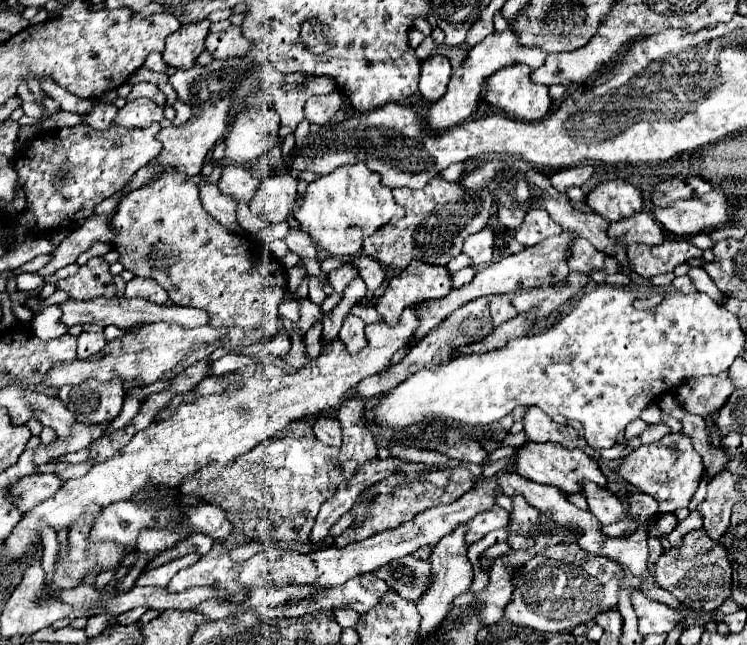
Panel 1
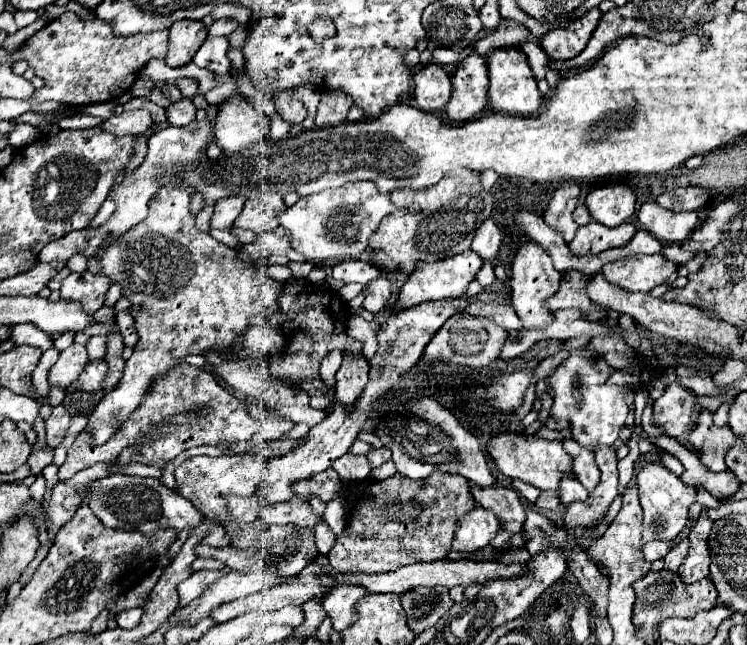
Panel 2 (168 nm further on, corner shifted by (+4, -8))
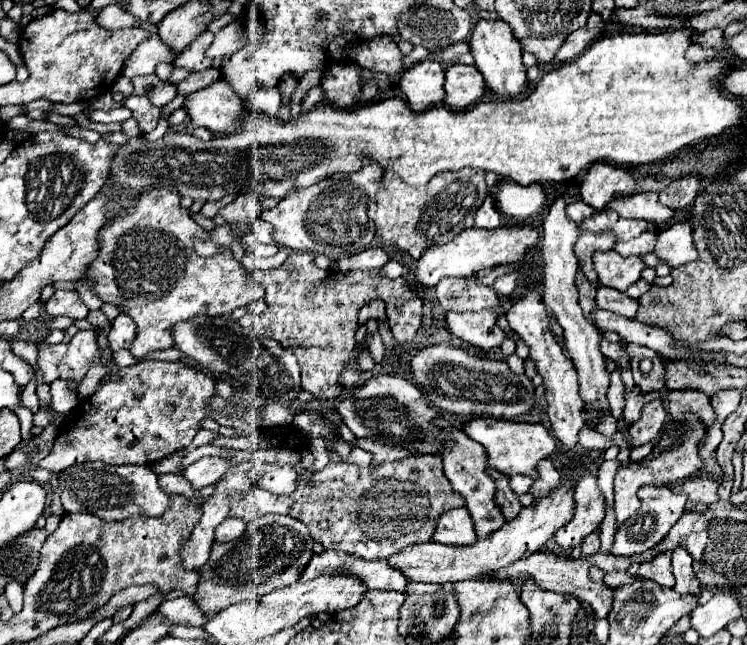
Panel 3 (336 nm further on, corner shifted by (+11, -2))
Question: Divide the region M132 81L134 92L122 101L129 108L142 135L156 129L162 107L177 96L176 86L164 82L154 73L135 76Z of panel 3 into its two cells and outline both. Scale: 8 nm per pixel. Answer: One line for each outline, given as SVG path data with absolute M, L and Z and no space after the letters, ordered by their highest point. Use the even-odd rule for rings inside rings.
M154 73L135 76L131 81L134 86L132 95L147 96L150 102L160 109L177 96L176 86L160 80Z
M130 95L122 101L122 105L129 108L132 118L136 120L142 135L147 135L156 129L160 121L161 109L154 106L144 95Z

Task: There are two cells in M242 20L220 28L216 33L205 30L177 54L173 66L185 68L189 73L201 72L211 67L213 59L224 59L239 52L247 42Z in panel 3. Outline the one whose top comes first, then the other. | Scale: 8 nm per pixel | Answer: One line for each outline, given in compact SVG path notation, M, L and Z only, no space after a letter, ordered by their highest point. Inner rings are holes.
M242 20L231 22L214 33L212 44L206 50L206 57L224 59L225 56L237 53L246 44L246 37Z
M205 30L200 36L188 45L180 54L177 54L173 66L185 68L189 73L201 72L211 67L213 59L206 57L206 50L212 44L214 33Z

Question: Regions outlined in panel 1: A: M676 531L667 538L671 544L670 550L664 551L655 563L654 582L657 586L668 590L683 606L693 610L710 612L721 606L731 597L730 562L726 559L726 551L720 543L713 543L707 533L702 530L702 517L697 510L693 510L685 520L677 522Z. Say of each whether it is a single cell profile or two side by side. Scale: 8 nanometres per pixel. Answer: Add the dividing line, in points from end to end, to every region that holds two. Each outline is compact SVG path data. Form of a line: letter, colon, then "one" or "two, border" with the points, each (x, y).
A: two, border (701, 529), (689, 533), (682, 540), (680, 546), (672, 547)

